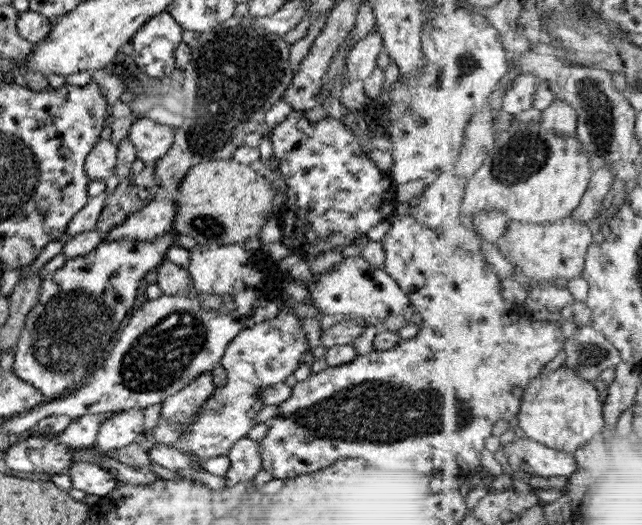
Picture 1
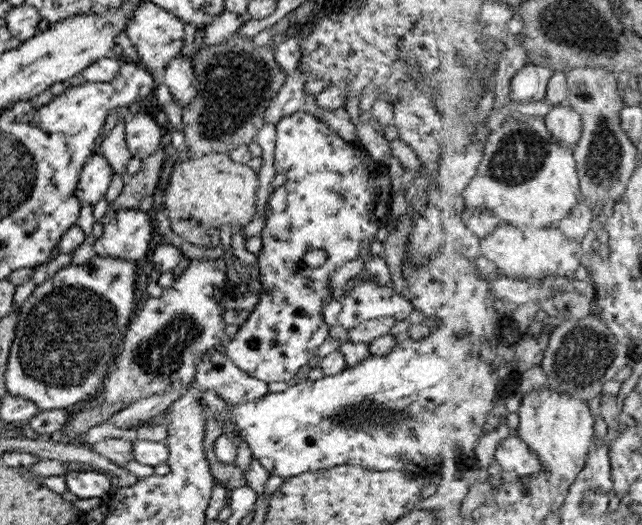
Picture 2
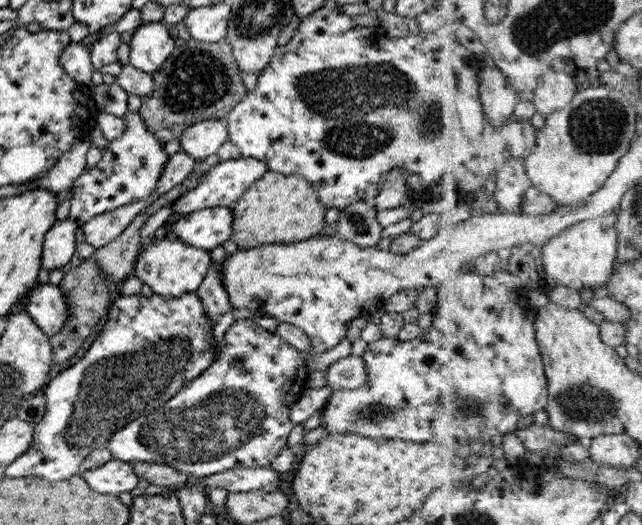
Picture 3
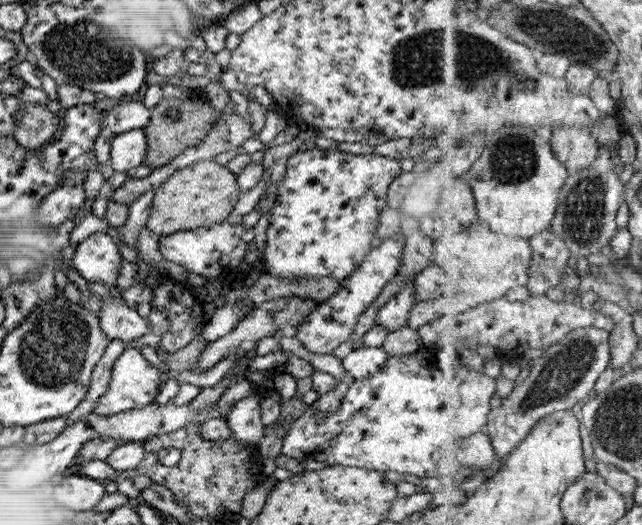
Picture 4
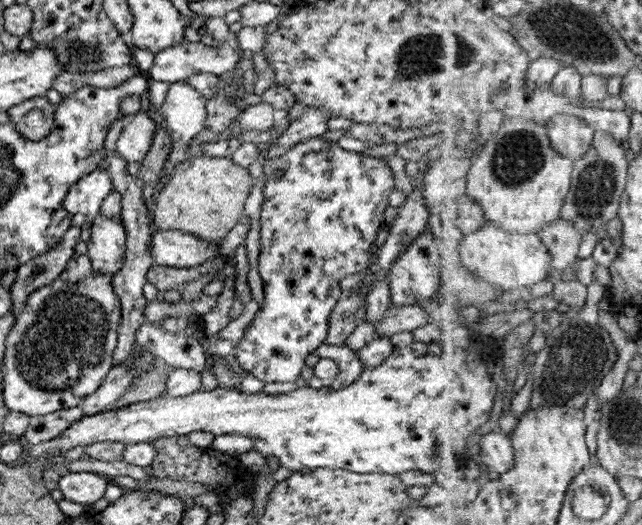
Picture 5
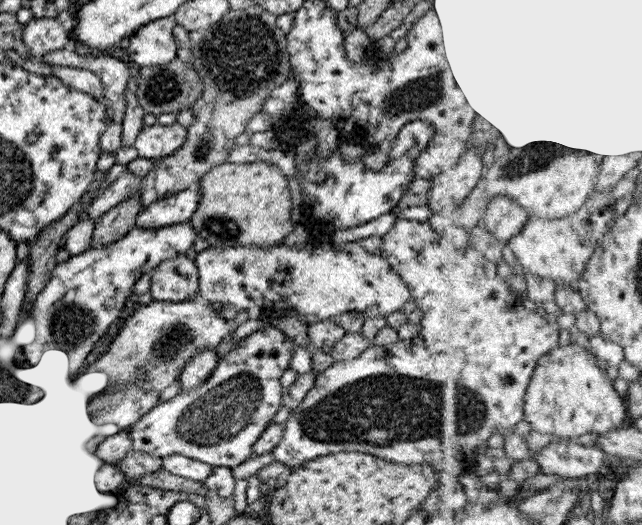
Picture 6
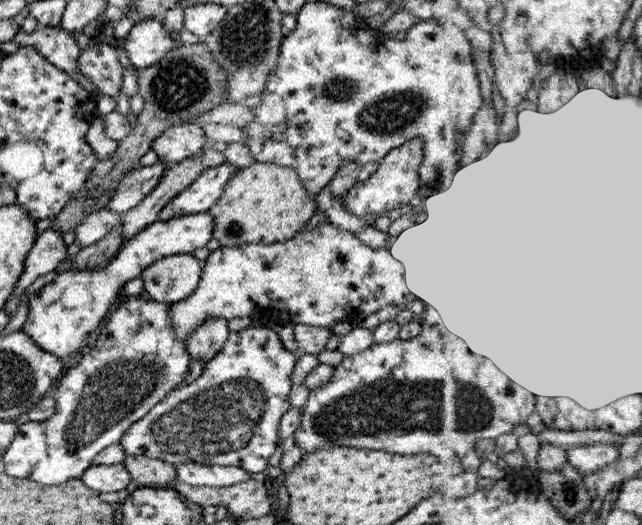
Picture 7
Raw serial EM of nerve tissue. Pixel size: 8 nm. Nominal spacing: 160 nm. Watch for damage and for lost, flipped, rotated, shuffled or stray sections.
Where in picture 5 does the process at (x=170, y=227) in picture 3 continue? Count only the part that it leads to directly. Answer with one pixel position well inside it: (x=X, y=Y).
(x=58, y=351)

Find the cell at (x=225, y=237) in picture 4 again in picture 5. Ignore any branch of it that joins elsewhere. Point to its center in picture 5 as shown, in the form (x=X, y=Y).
(x=168, y=248)

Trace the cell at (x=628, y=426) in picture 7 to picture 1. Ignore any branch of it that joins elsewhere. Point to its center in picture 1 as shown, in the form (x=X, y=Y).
(x=562, y=410)

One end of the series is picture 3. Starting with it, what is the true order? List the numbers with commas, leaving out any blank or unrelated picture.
3, 7, 6, 1, 2, 5, 4

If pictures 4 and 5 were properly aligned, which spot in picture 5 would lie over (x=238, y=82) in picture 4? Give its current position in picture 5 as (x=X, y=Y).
(x=238, y=82)

